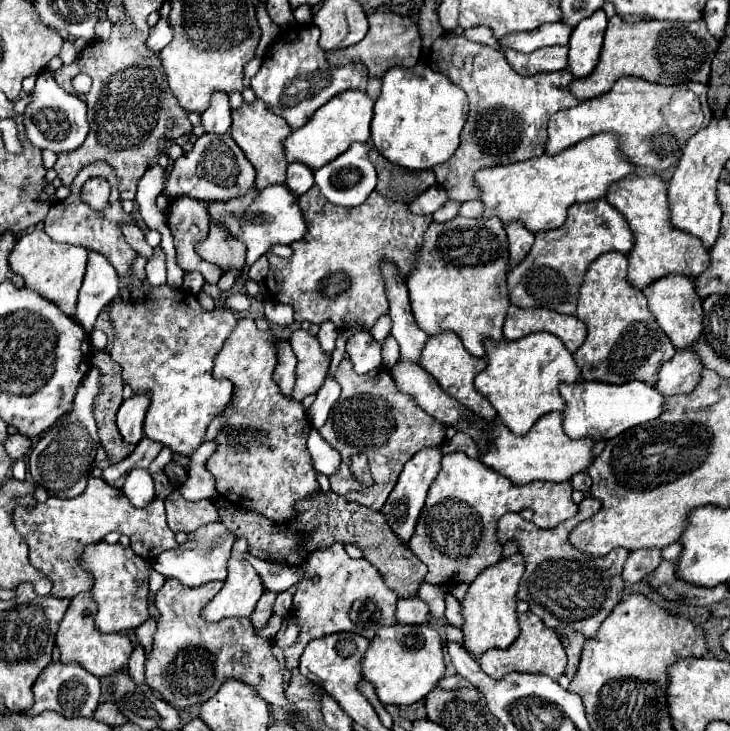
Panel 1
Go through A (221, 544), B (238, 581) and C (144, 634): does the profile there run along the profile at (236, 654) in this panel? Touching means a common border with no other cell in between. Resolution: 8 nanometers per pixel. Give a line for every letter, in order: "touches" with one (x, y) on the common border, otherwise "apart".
A: touches (192, 587)
B: touches (221, 618)
C: touches (153, 639)

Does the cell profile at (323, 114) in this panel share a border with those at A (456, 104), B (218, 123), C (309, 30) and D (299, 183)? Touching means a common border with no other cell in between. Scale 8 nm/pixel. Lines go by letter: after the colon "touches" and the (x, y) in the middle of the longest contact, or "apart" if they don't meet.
A: touches (371, 121)
B: apart
C: touches (325, 103)
D: touches (303, 163)

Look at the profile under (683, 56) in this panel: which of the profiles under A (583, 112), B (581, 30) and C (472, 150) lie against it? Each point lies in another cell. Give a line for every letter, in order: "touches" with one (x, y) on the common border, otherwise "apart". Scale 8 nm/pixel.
A: touches (647, 81)
B: touches (599, 54)
C: touches (572, 91)

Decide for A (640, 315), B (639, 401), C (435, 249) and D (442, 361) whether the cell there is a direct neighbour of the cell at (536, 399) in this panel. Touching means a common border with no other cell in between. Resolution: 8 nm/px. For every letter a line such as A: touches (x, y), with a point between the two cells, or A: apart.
A: touches (577, 367)
B: touches (561, 394)
C: touches (491, 341)
D: touches (481, 393)

